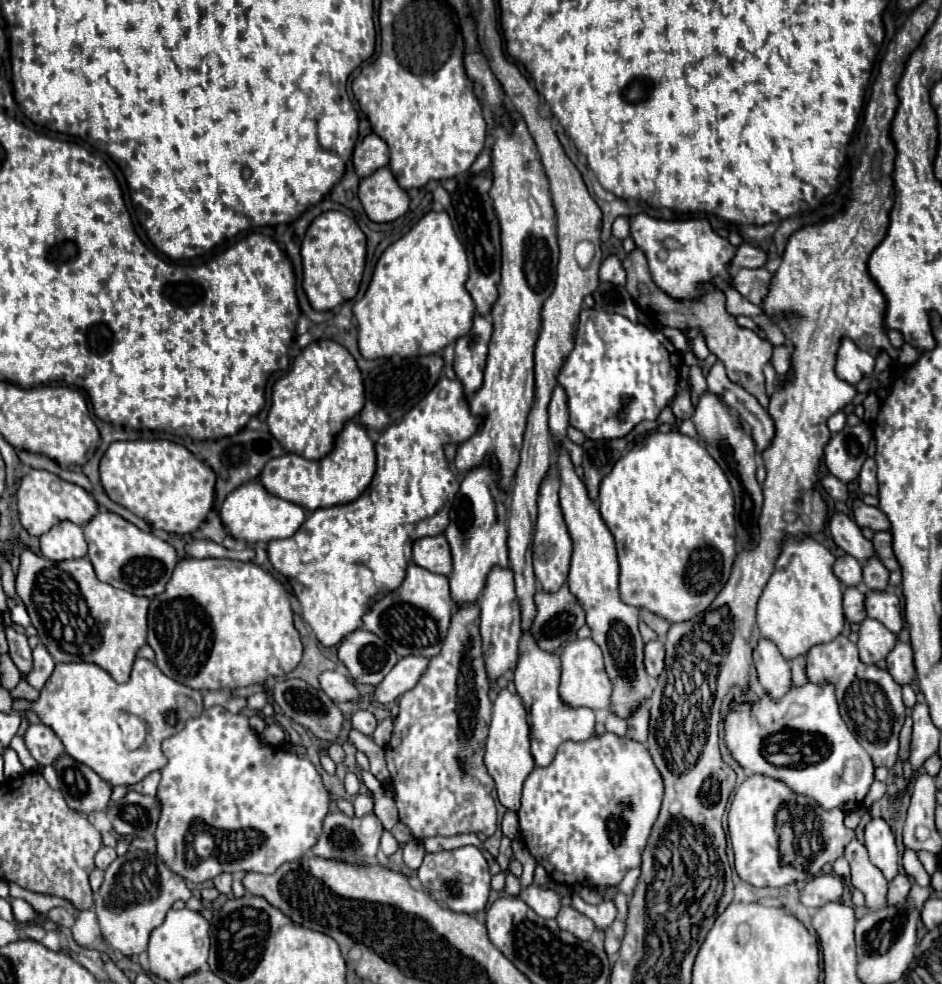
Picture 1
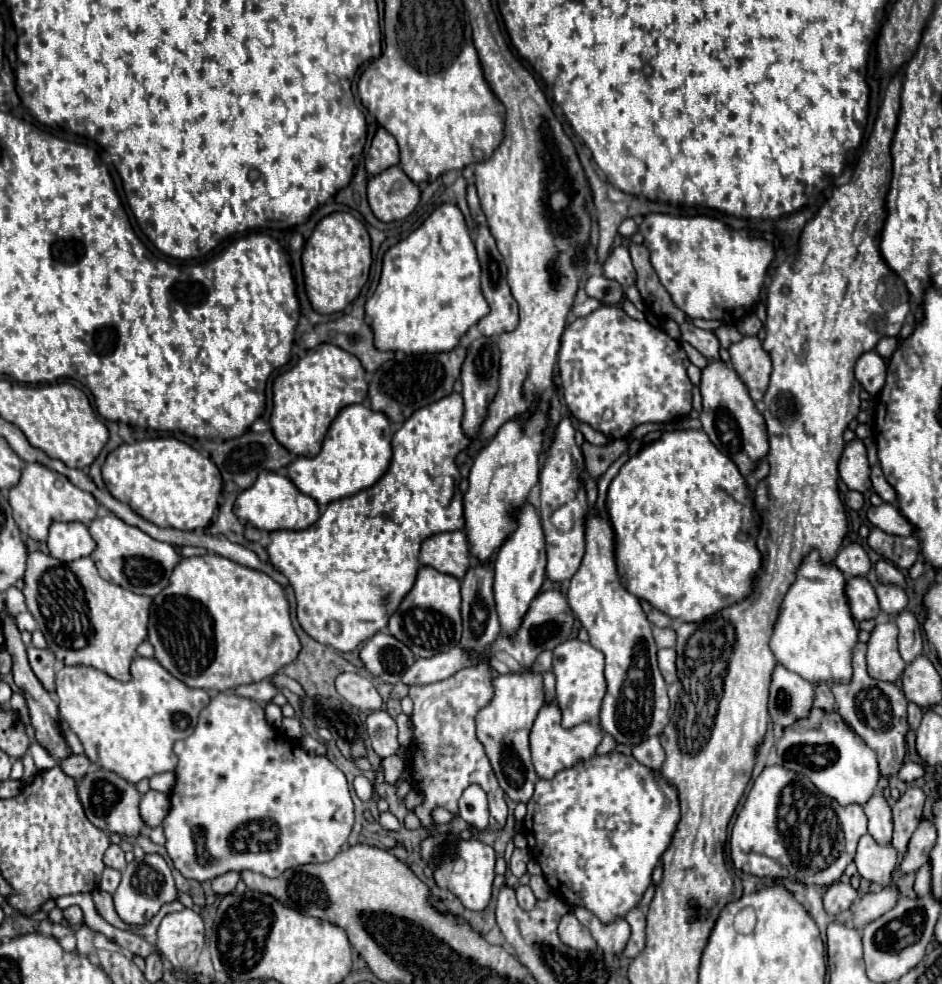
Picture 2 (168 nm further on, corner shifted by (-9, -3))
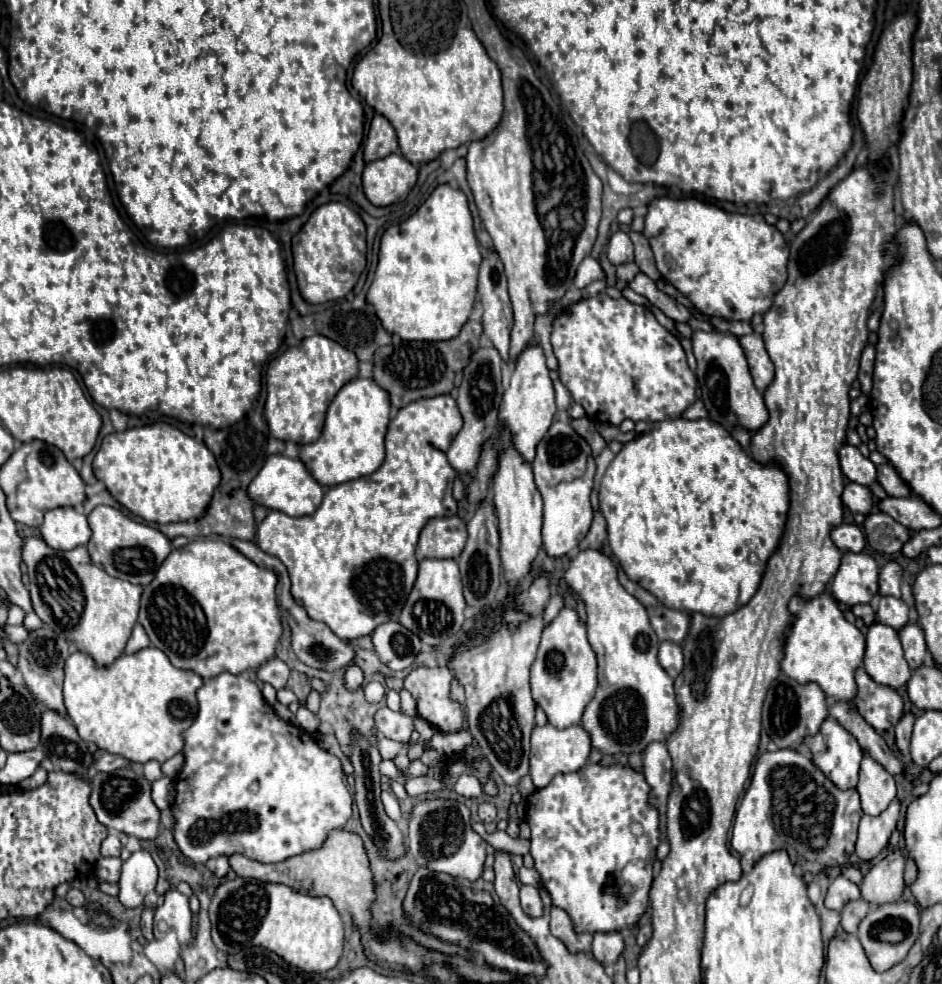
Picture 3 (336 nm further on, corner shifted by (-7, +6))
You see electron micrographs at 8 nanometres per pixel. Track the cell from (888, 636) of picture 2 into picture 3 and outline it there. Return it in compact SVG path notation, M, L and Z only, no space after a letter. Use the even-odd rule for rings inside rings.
M873 622L867 630L867 648L865 648L865 670L881 686L893 690L909 682L911 670L905 664L903 648L897 636L897 630L881 622Z

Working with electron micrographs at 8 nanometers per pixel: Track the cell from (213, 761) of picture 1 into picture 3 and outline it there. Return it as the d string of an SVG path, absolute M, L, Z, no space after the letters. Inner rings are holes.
M227 672L219 674L217 678L205 680L205 684L197 690L197 700L199 700L199 714L197 714L195 722L191 724L191 728L187 728L183 732L185 766L183 766L181 774L177 776L177 796L175 796L175 804L173 804L173 814L175 814L175 820L177 820L177 824L173 828L173 836L175 836L175 842L179 844L181 852L187 858L191 858L195 864L205 864L213 856L243 854L251 860L265 862L265 864L267 862L281 862L285 858L291 858L291 856L303 854L307 850L319 848L333 828L345 826L345 822L351 818L353 798L351 798L351 794L345 786L345 774L341 770L341 760L337 756L325 752L323 748L319 748L319 744L315 742L315 738L309 732L305 732L305 730L285 722L283 718L279 718L275 714L275 710L265 702L259 686L253 680L249 680L243 674L227 674Z

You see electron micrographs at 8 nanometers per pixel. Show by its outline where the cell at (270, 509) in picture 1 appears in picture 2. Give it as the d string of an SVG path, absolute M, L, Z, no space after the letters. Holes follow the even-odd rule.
M261 471L257 481L245 489L243 493L239 493L237 501L235 501L235 515L257 527L259 531L281 531L281 529L289 529L289 531L301 531L311 527L317 519L319 519L319 507L315 503L315 499L303 495L297 491L297 487L279 473L271 473L271 471Z

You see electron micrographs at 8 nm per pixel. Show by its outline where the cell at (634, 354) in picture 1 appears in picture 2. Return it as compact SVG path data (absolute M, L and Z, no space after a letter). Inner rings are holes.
M601 305L587 317L577 317L567 325L561 337L559 363L563 395L569 411L579 423L587 423L609 439L627 437L641 423L665 423L685 417L691 411L693 383L687 377L689 359L679 341L671 339L663 329L653 327L647 321L631 319L623 309ZM611 411L611 419L605 421L603 413Z

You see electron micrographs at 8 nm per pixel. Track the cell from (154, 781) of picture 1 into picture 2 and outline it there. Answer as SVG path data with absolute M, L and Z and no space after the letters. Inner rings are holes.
M171 771L169 773L159 773L159 775L151 777L149 783L151 783L151 789L161 791L161 793L169 793L175 785L175 773L171 773Z

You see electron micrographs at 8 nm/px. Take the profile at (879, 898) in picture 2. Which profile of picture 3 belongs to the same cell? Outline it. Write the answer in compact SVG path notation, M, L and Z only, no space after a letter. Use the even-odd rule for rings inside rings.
M853 900L841 910L841 928L849 934L857 934L857 924L867 916L871 904L865 900Z

